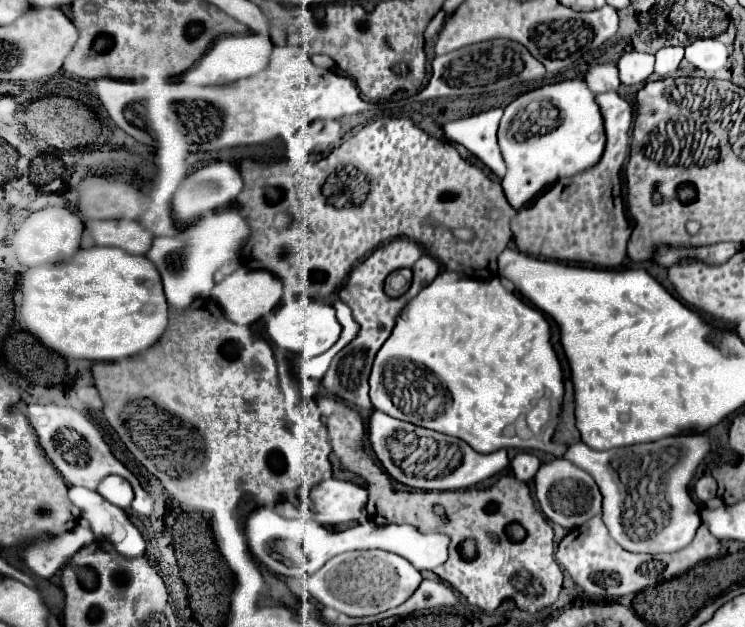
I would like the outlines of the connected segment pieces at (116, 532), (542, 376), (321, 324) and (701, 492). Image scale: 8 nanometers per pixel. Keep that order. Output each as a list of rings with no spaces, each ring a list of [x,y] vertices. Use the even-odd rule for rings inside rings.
[[[72,486],[68,490],[68,498],[74,506],[80,508],[82,518],[88,520],[92,532],[96,536],[108,538],[118,554],[124,558],[144,556],[146,542],[122,508],[106,502],[98,492],[78,486]]]
[[[448,270],[440,272],[432,284],[422,288],[410,300],[405,316],[399,314],[390,338],[382,344],[382,348],[376,354],[372,374],[370,374],[370,400],[376,410],[382,410],[384,414],[388,414],[392,418],[398,418],[398,420],[404,420],[404,422],[410,422],[410,424],[416,424],[422,428],[430,428],[430,430],[436,430],[436,432],[442,432],[448,436],[456,436],[456,438],[464,440],[476,452],[482,452],[482,454],[490,454],[490,452],[502,450],[502,448],[518,448],[518,450],[544,450],[556,458],[562,458],[567,446],[552,442],[552,434],[554,434],[556,422],[558,422],[562,394],[564,394],[562,370],[560,370],[558,358],[550,346],[550,328],[548,328],[548,322],[542,316],[542,312],[538,312],[536,308],[522,302],[514,292],[508,292],[496,276],[490,280],[474,280],[474,278],[460,276],[460,274],[448,272]],[[532,394],[540,394],[540,396],[536,400],[532,400]]]
[[[300,294],[298,298],[284,302],[282,306],[276,308],[276,312],[268,318],[266,322],[266,332],[282,348],[288,348],[292,352],[302,352],[306,356],[316,356],[318,352],[322,354],[328,350],[340,336],[340,324],[336,320],[336,312],[330,304],[312,300],[308,294]]]
[[[704,474],[702,478],[696,480],[694,484],[694,494],[700,502],[706,502],[710,500],[714,494],[716,494],[716,480],[710,476],[710,474]]]

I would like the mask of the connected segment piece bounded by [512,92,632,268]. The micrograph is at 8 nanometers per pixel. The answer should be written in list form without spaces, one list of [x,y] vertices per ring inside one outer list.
[[[604,92],[596,94],[596,102],[602,110],[604,118],[604,130],[606,130],[606,150],[598,162],[598,166],[592,166],[590,170],[576,174],[572,178],[558,180],[550,190],[546,190],[540,200],[534,202],[534,206],[522,208],[512,218],[512,232],[516,238],[516,246],[520,252],[530,256],[544,256],[550,260],[568,260],[568,262],[590,262],[596,266],[616,268],[626,258],[626,244],[630,238],[630,224],[624,212],[624,200],[620,192],[620,168],[628,156],[630,146],[630,128],[632,128],[632,108],[630,104],[620,98],[616,92]]]

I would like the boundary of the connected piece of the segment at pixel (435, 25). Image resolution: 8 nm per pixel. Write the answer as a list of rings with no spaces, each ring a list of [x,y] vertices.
[[[440,10],[440,12],[430,20],[430,24],[428,24],[426,32],[424,32],[424,38],[426,38],[426,40],[432,40],[432,38],[442,30],[444,20],[446,20],[446,12],[444,12],[444,10]]]

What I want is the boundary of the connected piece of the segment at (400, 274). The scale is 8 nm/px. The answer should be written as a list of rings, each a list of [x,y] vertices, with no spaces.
[[[402,269],[387,276],[384,291],[388,296],[400,296],[410,288],[412,282],[411,269]]]

